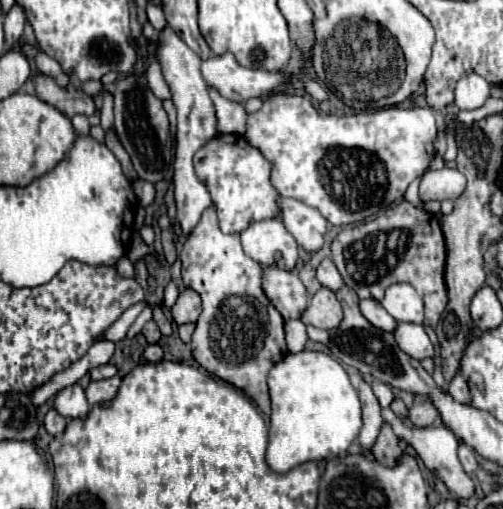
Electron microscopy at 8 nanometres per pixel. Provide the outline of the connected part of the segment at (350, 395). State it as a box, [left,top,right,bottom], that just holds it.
[267,350,363,472]

